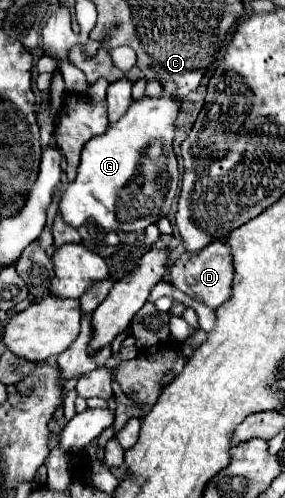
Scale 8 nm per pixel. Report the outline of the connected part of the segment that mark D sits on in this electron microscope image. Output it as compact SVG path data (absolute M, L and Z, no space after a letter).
M225 240L211 242L205 250L197 254L183 254L173 266L171 266L171 284L195 298L197 302L203 302L211 310L221 306L231 296L231 284L233 284L233 256Z

